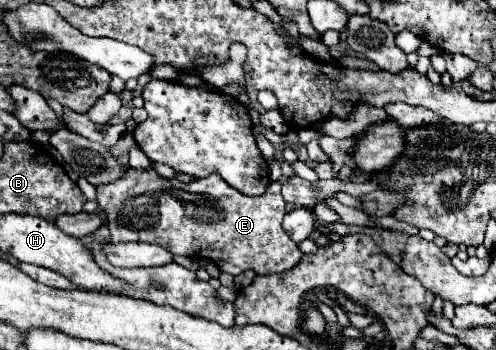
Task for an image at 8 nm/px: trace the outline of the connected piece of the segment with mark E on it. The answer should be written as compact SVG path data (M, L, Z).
M128 170L120 180L112 182L112 186L108 184L100 184L96 188L96 194L98 194L98 204L100 208L106 210L108 214L108 228L110 228L110 242L150 242L150 244L160 244L164 248L168 248L172 254L176 256L188 256L188 258L204 258L204 260L212 260L220 270L224 272L230 272L230 274L242 274L246 270L254 270L256 274L274 274L274 272L286 272L286 270L292 270L292 266L296 266L300 260L302 260L302 250L298 248L298 244L284 232L282 228L282 220L286 216L286 204L282 200L280 194L264 194L264 196L246 196L238 190L234 190L232 186L228 186L218 174L210 174L206 178L198 178L198 180L192 180L188 184L180 182L180 180L166 180L162 176L158 176L154 170Z

